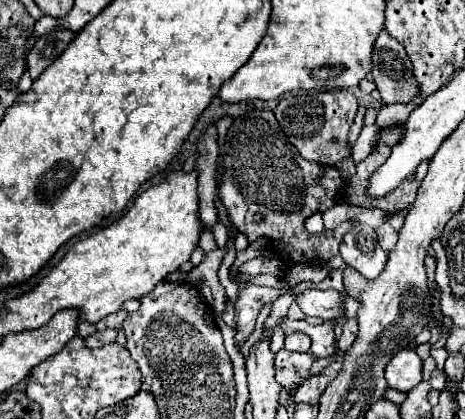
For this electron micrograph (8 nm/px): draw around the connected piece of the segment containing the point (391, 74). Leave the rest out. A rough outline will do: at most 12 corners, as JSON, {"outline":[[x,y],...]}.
{"outline":[[385,30],[371,74],[385,104],[419,94],[407,52]]}

